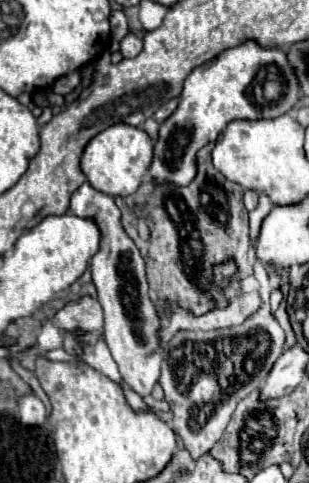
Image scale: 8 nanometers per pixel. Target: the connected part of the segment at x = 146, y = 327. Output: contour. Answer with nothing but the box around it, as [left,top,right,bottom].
[70,182,160,396]

